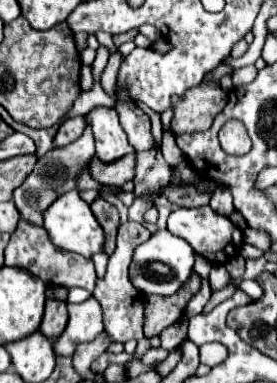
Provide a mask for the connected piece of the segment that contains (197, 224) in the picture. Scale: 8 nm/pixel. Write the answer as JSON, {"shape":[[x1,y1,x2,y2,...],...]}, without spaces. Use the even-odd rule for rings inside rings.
{"shape":[[209,205,207,207,197,207,197,209,177,209,169,215,167,219,167,229,183,239,187,239,193,249,203,255,207,261,221,265,227,263,231,257,235,257,243,245,243,233,225,215,215,213]]}

